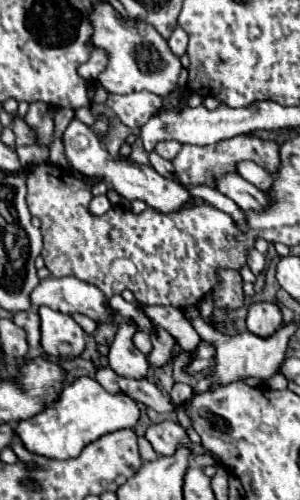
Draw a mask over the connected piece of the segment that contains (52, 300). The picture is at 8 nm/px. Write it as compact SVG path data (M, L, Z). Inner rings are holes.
M74 277L40 279L38 285L32 289L30 303L34 307L48 305L68 315L84 313L98 323L114 319L114 311L106 305L106 297L102 295L102 291Z

